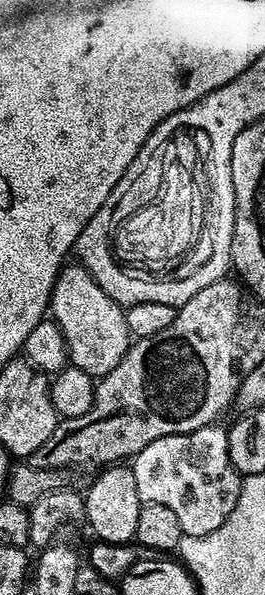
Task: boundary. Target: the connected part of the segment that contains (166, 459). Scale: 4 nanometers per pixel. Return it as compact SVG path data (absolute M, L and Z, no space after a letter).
M210 426L187 434L171 434L167 438L155 438L151 446L143 446L143 450L139 450L139 454L131 460L135 487L139 490L142 504L169 507L177 515L182 533L187 536L202 536L211 534L211 530L219 530L219 526L223 526L223 522L231 518L231 510L235 510L239 502L243 477L231 462L228 431L224 427L217 427Z

